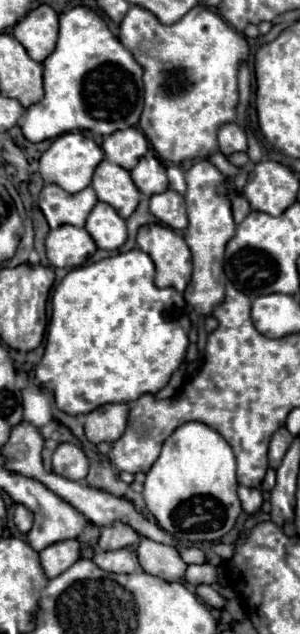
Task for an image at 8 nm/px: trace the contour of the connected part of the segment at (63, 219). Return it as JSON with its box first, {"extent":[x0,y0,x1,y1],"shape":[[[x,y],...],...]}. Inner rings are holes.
{"extent":[39,185,97,229],"shape":[[[45,185],[39,193],[39,207],[51,229],[59,225],[75,225],[85,227],[87,215],[97,203],[97,195],[91,187],[71,195],[65,193],[59,185]]]}

